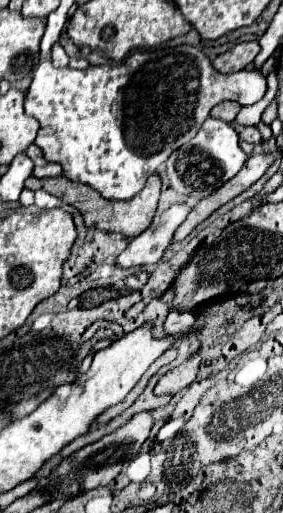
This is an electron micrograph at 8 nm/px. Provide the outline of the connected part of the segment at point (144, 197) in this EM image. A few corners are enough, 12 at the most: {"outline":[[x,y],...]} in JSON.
{"outline":[[160,176],[130,200],[106,200],[88,184],[28,178],[72,204],[88,228],[138,236],[152,224]]}

